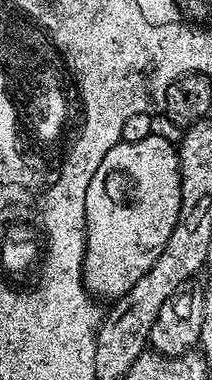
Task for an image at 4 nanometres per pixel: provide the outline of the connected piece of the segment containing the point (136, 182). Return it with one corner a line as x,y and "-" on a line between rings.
151,131
137,143
119,141
96,167
92,183
86,192
86,254
82,264
82,278
95,298
117,299
127,293
160,259
180,215
180,159
175,142

